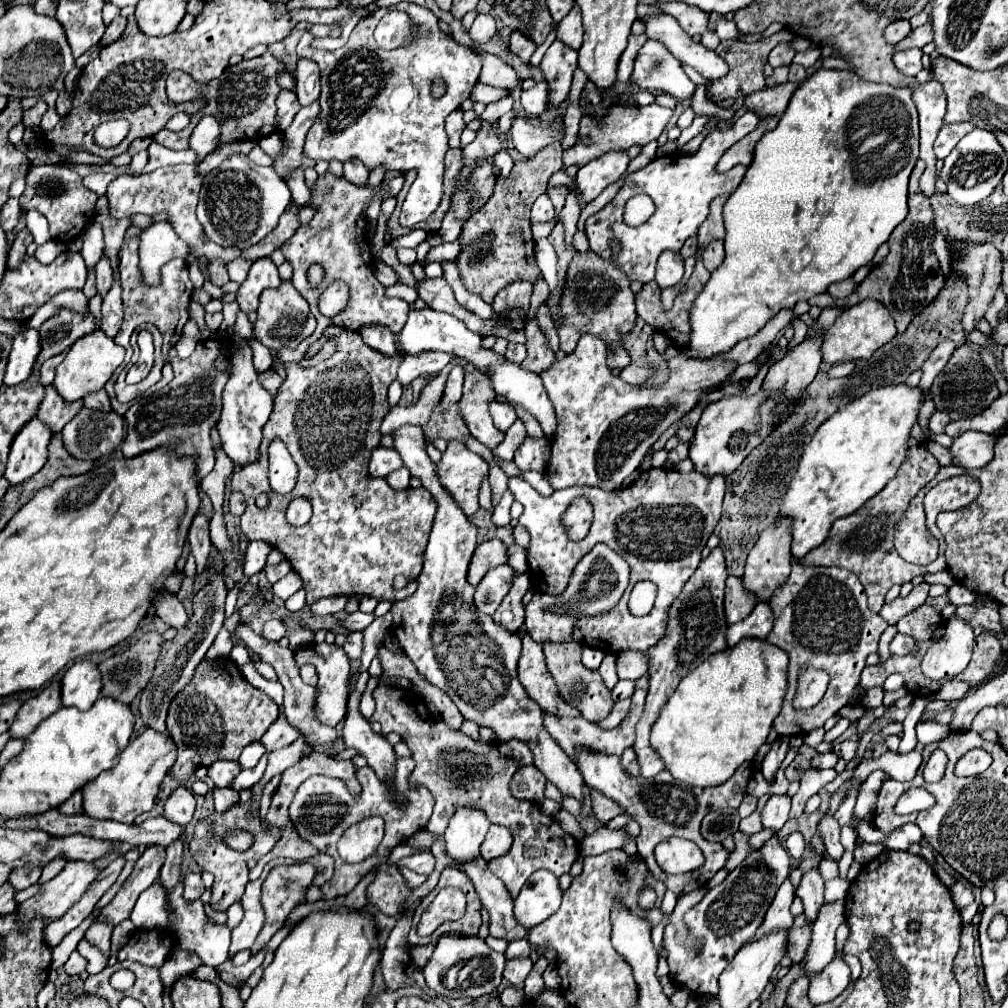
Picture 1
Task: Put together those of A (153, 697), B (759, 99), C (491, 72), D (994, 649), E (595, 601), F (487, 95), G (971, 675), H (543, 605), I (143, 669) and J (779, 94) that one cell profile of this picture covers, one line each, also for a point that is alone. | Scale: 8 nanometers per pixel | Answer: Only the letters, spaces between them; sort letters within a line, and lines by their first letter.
A
B J
C
D G
E H
F
I

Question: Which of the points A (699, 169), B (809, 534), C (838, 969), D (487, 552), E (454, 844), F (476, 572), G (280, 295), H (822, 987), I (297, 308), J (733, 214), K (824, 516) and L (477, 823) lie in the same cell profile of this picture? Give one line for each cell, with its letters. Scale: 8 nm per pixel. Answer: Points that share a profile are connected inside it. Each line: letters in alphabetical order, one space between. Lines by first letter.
A
B K
C H
D F
E L
G I
J

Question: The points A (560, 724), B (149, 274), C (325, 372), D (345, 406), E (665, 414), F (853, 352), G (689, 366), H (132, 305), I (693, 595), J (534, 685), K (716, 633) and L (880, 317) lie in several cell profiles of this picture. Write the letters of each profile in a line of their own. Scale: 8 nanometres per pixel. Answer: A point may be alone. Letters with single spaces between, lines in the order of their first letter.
A
B
C D
E G
F L
H
I K
J

